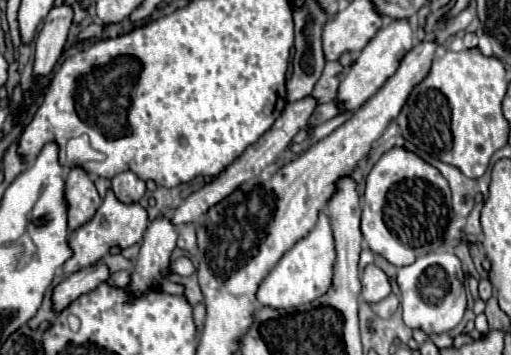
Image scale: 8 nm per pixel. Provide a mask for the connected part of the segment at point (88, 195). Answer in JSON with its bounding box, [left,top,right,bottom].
[65,166,101,230]

